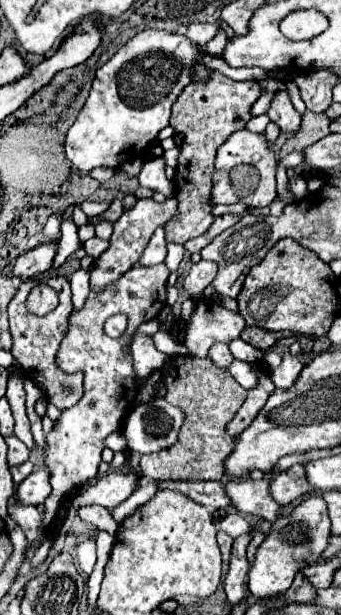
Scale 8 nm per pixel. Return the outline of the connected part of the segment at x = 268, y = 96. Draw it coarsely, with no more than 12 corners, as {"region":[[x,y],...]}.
{"region":[[263,93],[251,107],[253,117],[269,109],[273,93]]}

